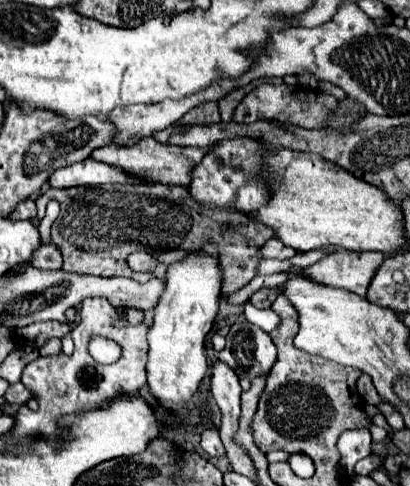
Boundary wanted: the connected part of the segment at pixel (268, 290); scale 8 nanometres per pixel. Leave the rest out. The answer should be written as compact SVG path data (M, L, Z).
M262 287L260 291L256 291L256 293L250 297L250 301L252 301L252 305L258 307L258 309L270 309L270 305L272 305L274 299L278 297L278 293L280 293L278 287Z

